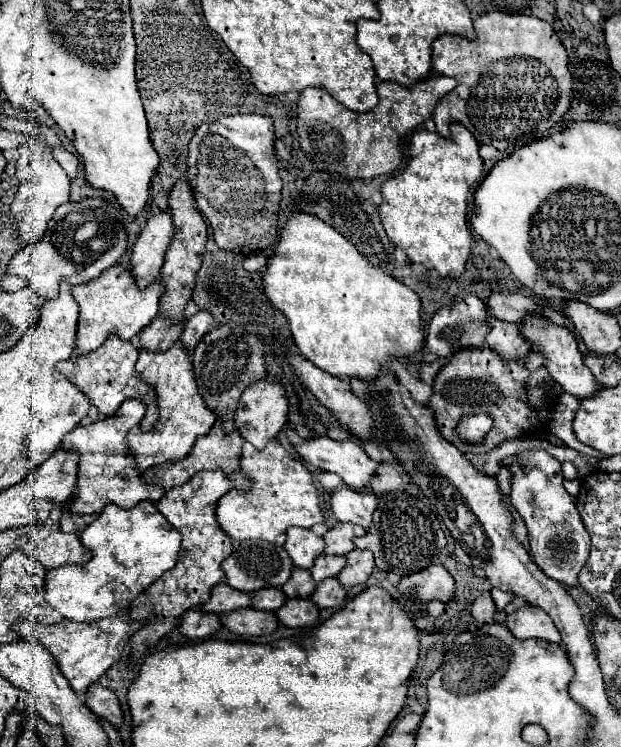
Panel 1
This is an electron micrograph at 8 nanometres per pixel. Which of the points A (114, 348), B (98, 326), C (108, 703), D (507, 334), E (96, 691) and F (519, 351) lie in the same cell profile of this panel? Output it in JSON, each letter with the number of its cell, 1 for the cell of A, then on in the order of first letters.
{"A":1,"B":2,"C":3,"D":4,"E":3,"F":4}

